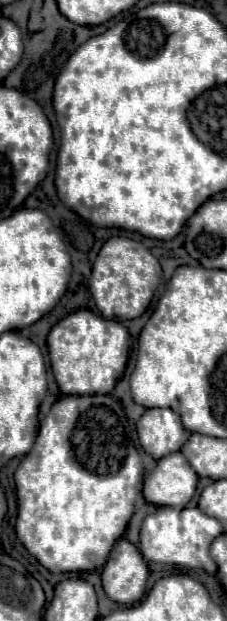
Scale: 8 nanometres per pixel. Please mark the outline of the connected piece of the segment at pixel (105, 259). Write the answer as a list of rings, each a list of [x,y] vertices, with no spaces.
[[[111,237],[99,251],[93,263],[93,275],[89,279],[89,291],[97,303],[97,309],[105,319],[135,319],[139,317],[161,281],[161,265],[157,257],[139,241],[129,237]]]

